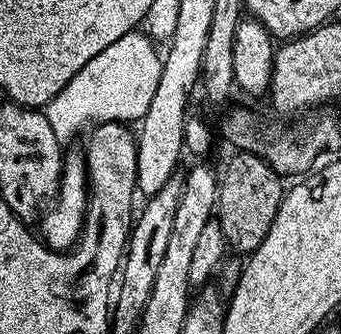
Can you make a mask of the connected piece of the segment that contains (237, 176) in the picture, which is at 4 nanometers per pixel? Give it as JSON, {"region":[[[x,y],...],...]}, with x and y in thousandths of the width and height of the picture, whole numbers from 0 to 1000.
{"region":[[[748,455],[683,458],[686,470],[663,491],[663,506],[645,515],[645,560],[639,569],[639,620],[633,656],[657,689],[657,713],[677,746],[713,760],[745,754],[762,725],[786,701],[798,665],[827,614],[833,584],[830,530],[801,497]]]}

